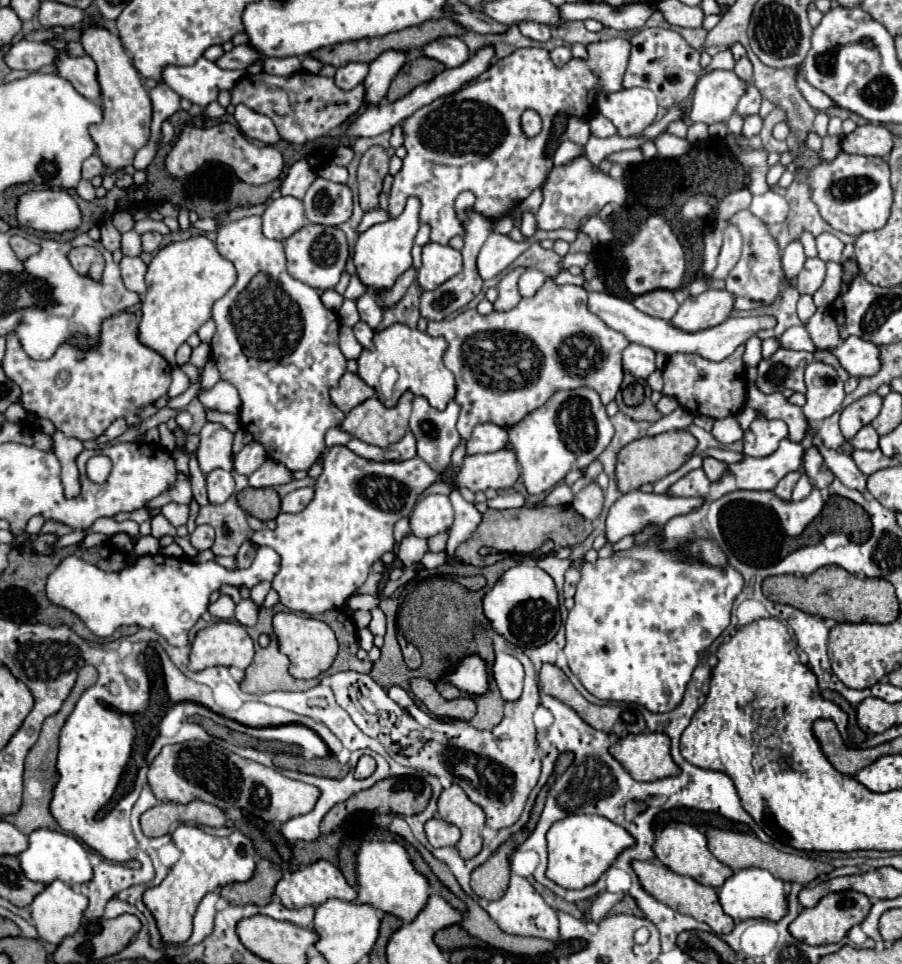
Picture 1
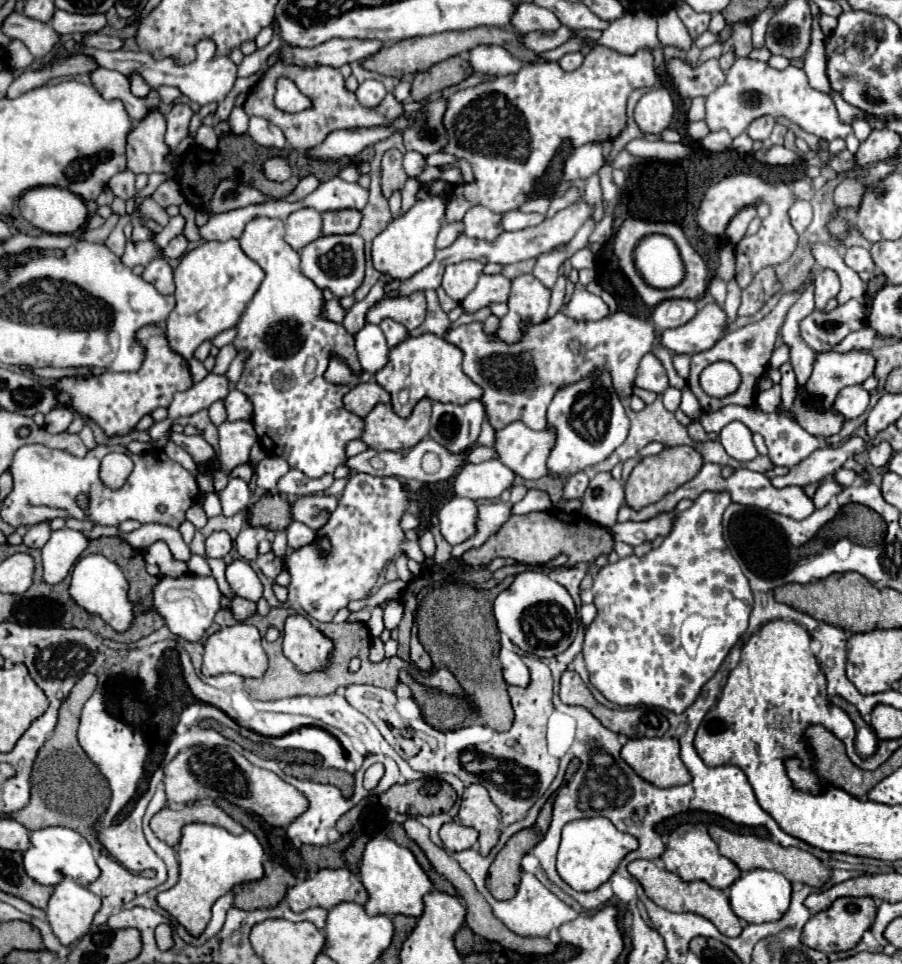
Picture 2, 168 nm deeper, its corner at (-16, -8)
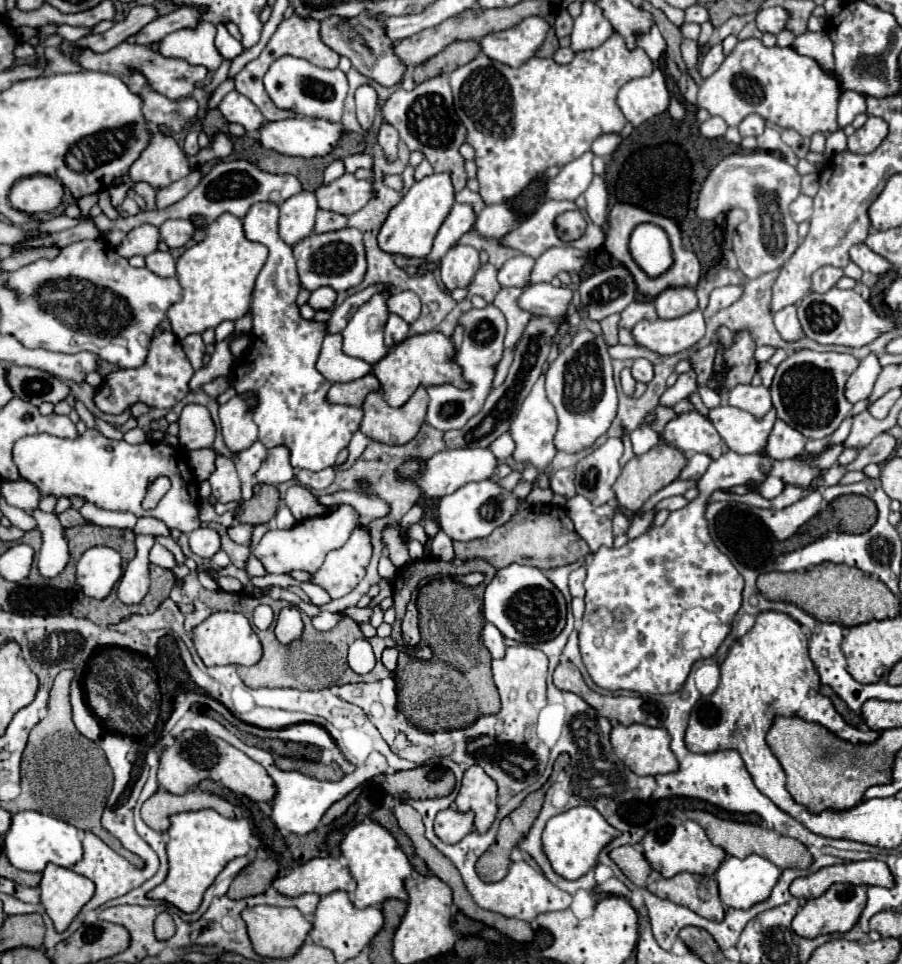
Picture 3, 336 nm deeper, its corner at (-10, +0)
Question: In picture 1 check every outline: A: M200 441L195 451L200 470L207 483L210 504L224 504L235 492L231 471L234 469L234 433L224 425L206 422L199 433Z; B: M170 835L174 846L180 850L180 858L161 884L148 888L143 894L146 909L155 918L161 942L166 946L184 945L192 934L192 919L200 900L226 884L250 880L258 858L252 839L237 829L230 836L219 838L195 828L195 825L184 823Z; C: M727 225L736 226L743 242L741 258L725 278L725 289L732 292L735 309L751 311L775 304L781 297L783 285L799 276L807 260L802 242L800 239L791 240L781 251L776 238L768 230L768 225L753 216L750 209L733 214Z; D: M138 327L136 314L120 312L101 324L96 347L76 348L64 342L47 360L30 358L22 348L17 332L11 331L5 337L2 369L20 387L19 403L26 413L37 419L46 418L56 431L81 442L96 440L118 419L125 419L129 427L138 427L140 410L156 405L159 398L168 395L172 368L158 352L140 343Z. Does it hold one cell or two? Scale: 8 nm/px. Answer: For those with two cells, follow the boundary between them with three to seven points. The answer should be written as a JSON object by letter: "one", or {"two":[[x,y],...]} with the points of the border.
{"A":{"two":[[230,471],[217,467],[203,474]]},"B":"one","C":{"two":[[782,251],[780,253],[781,266],[786,282]]},"D":"one"}

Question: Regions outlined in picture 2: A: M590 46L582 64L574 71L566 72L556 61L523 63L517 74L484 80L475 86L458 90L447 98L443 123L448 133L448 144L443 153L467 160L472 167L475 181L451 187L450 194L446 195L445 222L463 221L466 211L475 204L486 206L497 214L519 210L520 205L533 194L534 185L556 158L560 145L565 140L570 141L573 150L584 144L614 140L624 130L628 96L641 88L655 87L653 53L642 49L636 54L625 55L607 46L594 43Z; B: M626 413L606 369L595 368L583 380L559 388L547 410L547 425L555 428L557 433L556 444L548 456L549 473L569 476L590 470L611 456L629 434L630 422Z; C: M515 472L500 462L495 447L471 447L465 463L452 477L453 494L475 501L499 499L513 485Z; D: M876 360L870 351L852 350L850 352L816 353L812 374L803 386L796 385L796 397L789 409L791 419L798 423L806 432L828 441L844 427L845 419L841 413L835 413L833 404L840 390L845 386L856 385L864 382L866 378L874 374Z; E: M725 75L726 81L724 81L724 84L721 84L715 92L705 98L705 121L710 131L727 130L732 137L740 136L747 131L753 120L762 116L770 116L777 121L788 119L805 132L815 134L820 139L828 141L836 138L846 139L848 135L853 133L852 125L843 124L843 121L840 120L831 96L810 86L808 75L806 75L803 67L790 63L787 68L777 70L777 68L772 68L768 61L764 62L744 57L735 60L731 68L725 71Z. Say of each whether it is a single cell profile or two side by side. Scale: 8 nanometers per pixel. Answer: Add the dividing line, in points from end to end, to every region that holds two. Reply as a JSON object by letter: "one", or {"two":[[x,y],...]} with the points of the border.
{"A":"one","B":"one","C":{"two":[[497,458],[481,461],[465,463]]},"D":"one","E":"one"}

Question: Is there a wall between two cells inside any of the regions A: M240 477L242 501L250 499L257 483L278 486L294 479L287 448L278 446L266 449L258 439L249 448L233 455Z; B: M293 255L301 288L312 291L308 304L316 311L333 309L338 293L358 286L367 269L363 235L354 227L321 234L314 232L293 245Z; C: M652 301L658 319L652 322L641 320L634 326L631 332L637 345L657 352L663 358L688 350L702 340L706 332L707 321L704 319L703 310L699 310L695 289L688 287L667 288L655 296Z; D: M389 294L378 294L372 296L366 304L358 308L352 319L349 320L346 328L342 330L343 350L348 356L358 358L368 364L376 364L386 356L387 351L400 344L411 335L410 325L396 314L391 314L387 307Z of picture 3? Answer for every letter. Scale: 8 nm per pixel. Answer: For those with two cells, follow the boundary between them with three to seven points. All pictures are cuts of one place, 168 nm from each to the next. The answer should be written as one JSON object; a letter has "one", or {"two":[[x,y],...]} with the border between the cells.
{"A":{"two":[[267,449],[254,474],[256,483]]},"B":{"two":[[312,291],[322,285],[329,285],[337,293]]},"C":{"two":[[698,309],[693,309],[677,318],[658,318]]},"D":{"two":[[389,313],[382,332],[387,350]]}}

